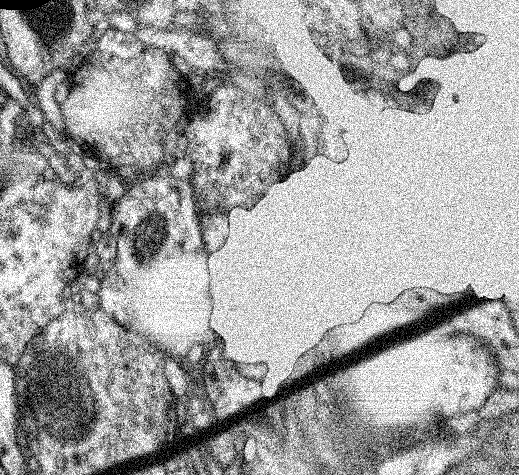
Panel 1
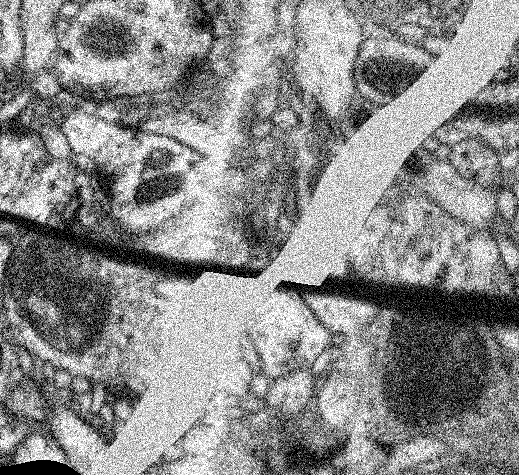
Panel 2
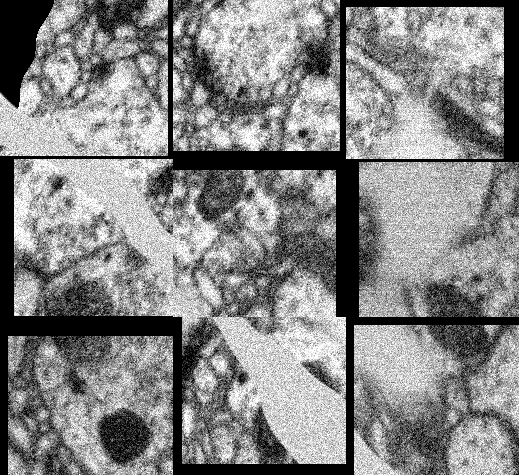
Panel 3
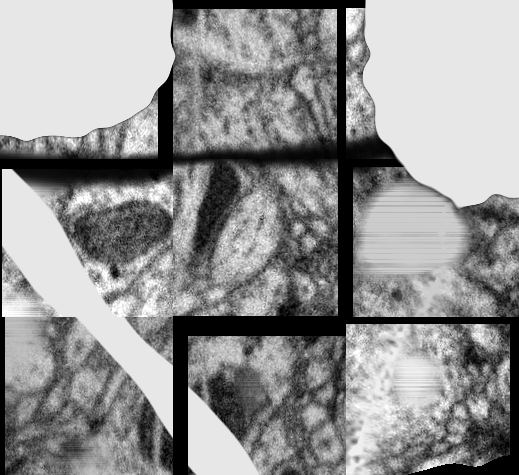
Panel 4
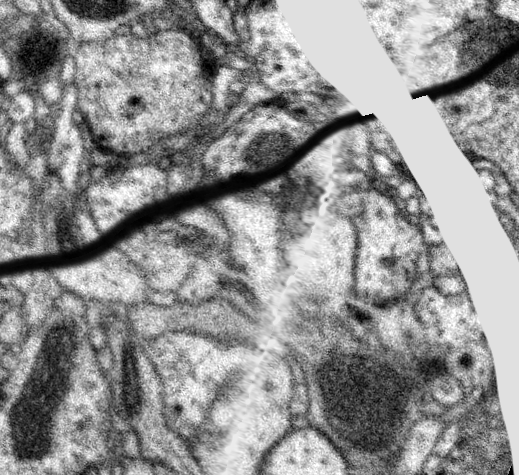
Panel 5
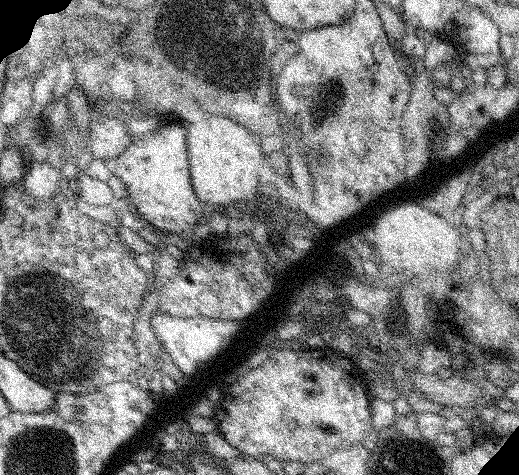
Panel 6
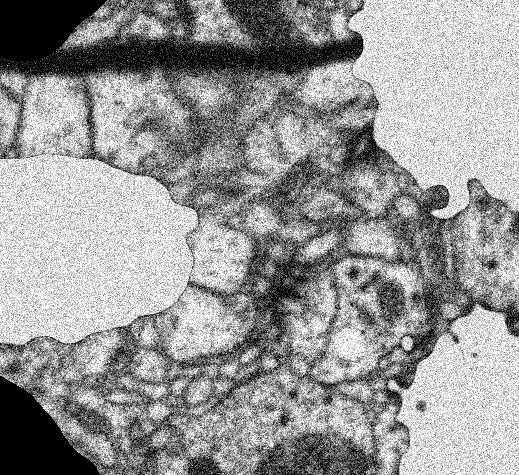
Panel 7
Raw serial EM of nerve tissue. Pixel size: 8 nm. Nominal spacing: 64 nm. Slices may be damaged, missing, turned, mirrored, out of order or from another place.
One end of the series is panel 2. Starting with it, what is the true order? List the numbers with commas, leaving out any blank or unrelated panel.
2, 6, 7, 5, 1, 3, 4

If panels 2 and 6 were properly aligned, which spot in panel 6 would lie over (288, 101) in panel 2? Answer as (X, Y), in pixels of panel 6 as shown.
(355, 248)

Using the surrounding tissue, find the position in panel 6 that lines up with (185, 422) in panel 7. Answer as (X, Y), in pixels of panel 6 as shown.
(64, 187)

